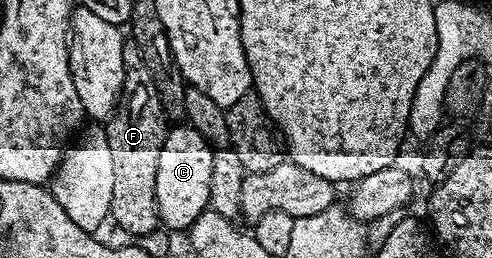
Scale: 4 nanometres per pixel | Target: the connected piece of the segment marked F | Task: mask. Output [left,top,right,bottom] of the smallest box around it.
[104,38,167,238]

